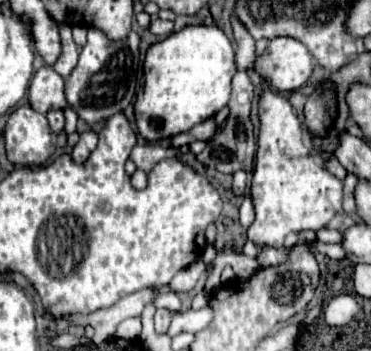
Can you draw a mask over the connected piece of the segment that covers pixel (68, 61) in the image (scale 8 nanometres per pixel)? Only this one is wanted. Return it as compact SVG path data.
M62 25L60 37L62 37L62 53L60 53L58 61L54 63L54 69L58 75L68 77L70 71L76 67L76 61L78 61L78 45L74 43L72 31L68 25Z

